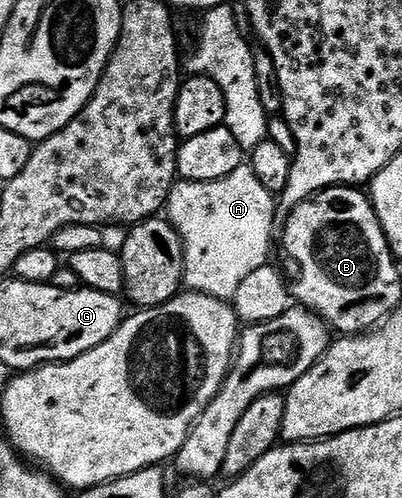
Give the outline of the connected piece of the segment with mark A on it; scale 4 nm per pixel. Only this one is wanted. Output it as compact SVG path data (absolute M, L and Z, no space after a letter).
M242 165L224 179L191 183L179 181L167 196L165 218L183 243L183 281L187 291L230 300L237 285L253 269L268 262L271 222L275 219L272 192L257 181L253 169Z

